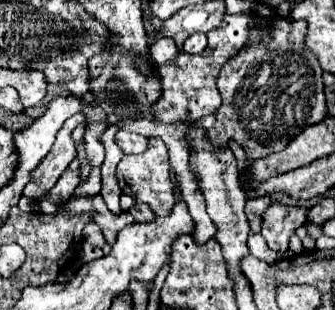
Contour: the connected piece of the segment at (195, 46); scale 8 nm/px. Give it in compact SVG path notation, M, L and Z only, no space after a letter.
M192 34L184 42L184 52L188 54L200 54L206 48L206 34Z

